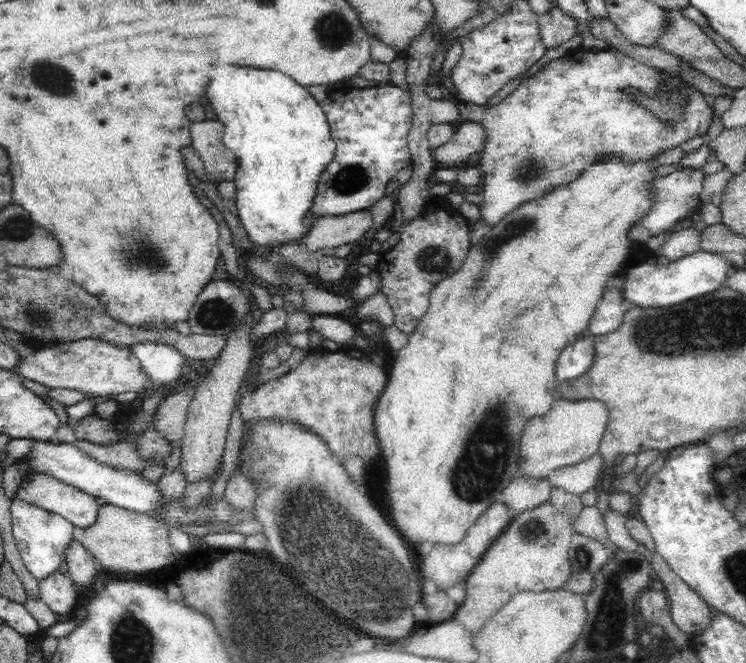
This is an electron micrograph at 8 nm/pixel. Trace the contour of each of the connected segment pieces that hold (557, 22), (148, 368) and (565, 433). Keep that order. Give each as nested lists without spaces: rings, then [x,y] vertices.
[[[554,6],[548,12],[539,14],[537,23],[545,52],[550,52],[550,50],[562,46],[576,32],[574,20]]]
[[[138,342],[129,346],[129,350],[142,366],[142,372],[156,386],[166,386],[172,381],[182,380],[180,374],[186,358],[174,346],[158,342]]]
[[[558,397],[557,400],[546,414],[529,419],[522,430],[519,464],[525,467],[524,475],[528,477],[547,478],[553,470],[576,466],[599,453],[610,420],[606,404],[590,399],[573,401]]]

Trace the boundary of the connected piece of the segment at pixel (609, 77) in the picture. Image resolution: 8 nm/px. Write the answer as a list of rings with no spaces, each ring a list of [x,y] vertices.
[[[577,49],[574,52],[568,53],[561,58],[552,60],[549,64],[538,71],[532,78],[528,79],[525,83],[520,84],[518,88],[504,100],[500,102],[498,106],[490,108],[488,112],[484,108],[478,108],[475,104],[466,104],[465,102],[457,102],[458,109],[460,109],[461,120],[467,123],[480,123],[484,124],[484,129],[488,130],[488,142],[484,142],[484,148],[482,151],[481,162],[479,168],[483,175],[482,186],[482,202],[479,205],[480,218],[488,226],[488,228],[494,228],[498,222],[502,222],[502,218],[506,218],[506,214],[510,214],[510,211],[516,210],[522,203],[533,201],[534,199],[544,196],[549,193],[554,187],[564,188],[565,184],[573,181],[581,172],[588,166],[592,165],[594,161],[600,161],[602,157],[609,157],[610,153],[618,153],[618,157],[622,157],[622,161],[638,162],[647,161],[652,157],[658,156],[664,152],[666,148],[674,148],[686,142],[687,138],[692,138],[702,133],[706,133],[710,124],[712,124],[713,114],[712,108],[706,108],[706,104],[702,102],[704,100],[704,94],[696,92],[697,88],[690,90],[690,108],[686,108],[685,120],[680,125],[662,125],[658,119],[654,119],[652,114],[647,110],[644,110],[641,106],[638,106],[636,102],[633,102],[633,98],[629,98],[628,90],[638,89],[638,92],[648,93],[653,95],[654,93],[661,93],[660,90],[656,92],[656,78],[658,78],[658,72],[656,68],[650,68],[644,66],[642,63],[636,62],[633,58],[626,56],[625,54],[615,54],[615,52],[606,51],[584,51]]]

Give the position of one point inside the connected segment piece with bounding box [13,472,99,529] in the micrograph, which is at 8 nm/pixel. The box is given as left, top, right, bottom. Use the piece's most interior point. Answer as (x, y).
(43, 491)

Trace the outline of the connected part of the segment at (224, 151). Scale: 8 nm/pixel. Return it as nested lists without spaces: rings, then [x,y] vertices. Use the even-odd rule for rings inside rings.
[[[204,121],[192,124],[192,147],[200,155],[204,168],[212,174],[226,174],[230,180],[236,172],[234,162],[228,162],[228,149],[223,143],[224,125],[220,121]]]

